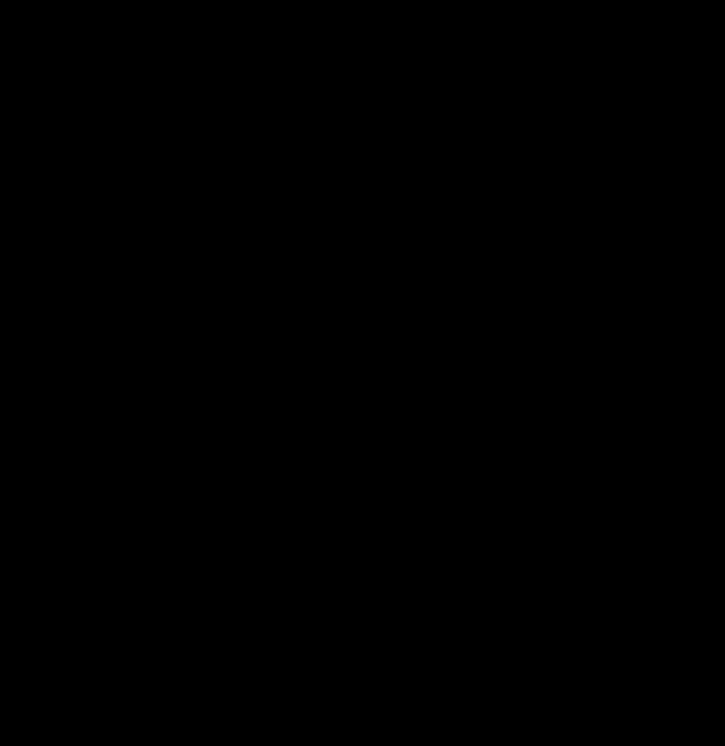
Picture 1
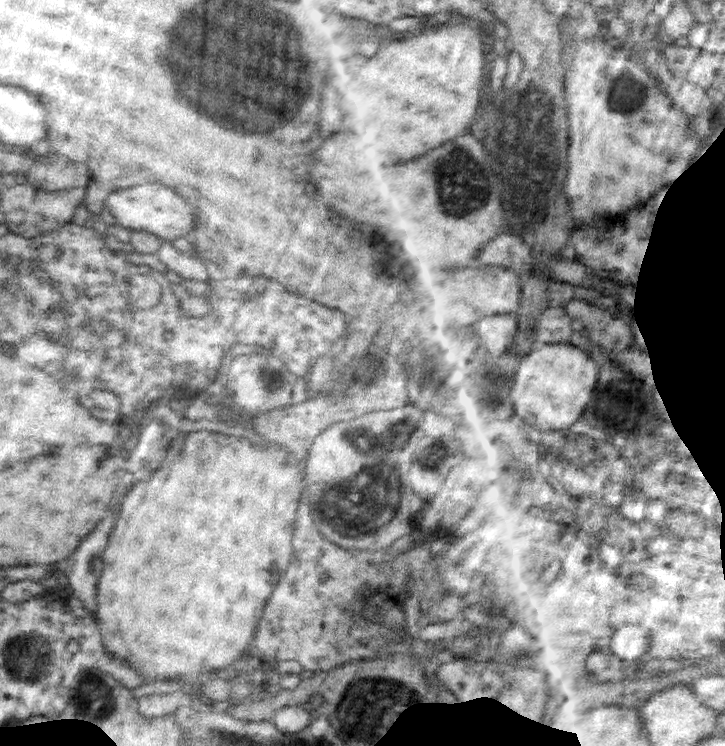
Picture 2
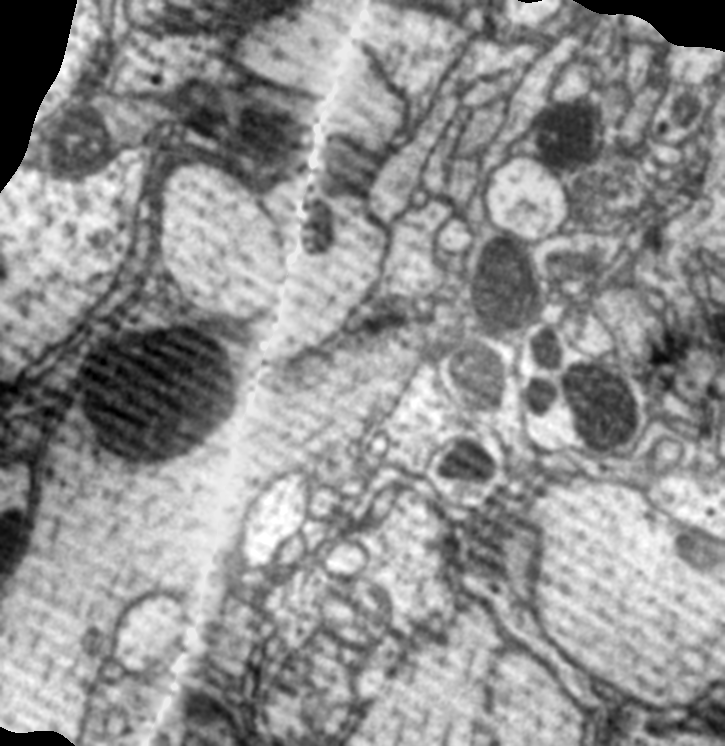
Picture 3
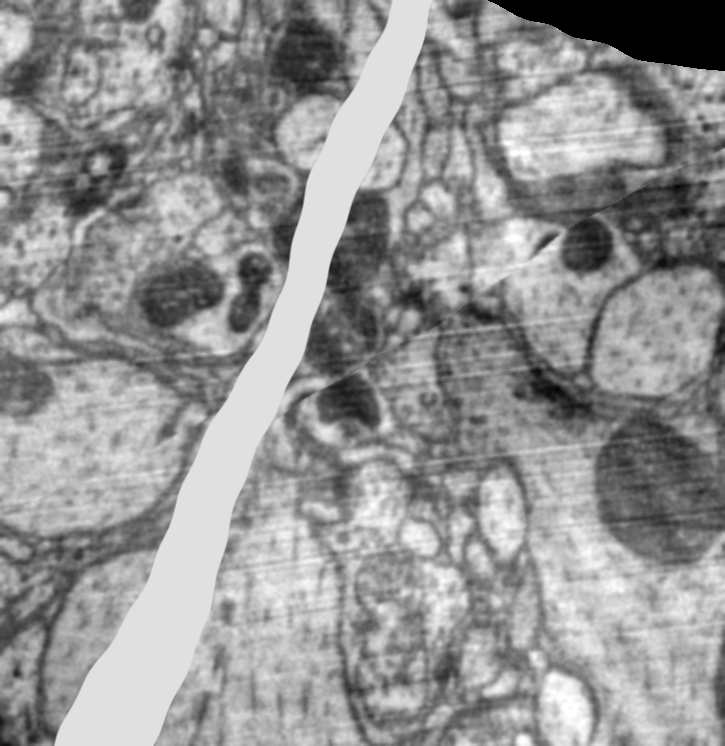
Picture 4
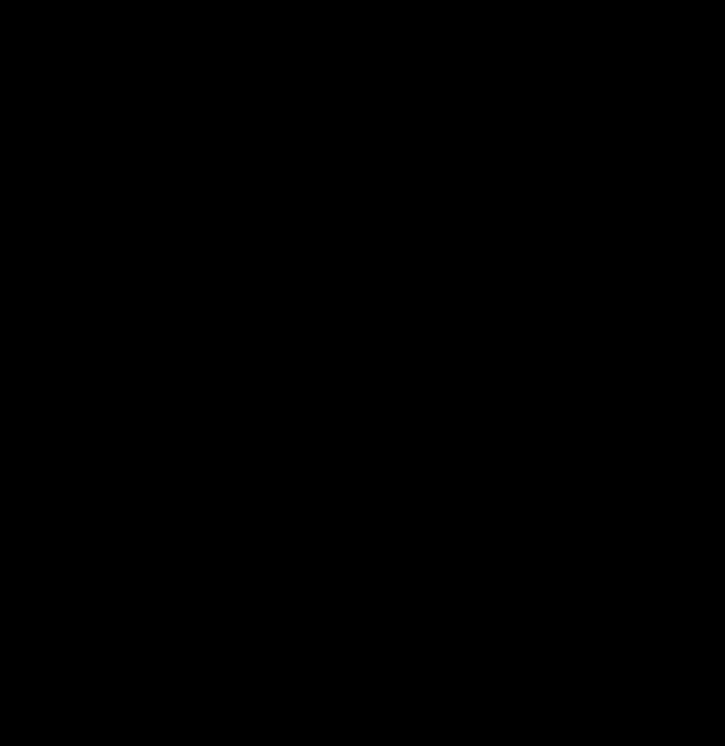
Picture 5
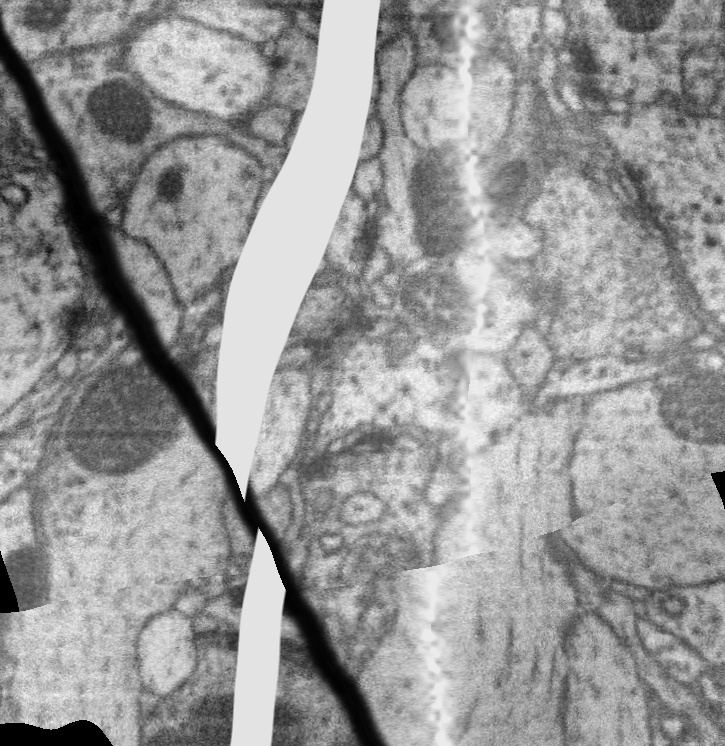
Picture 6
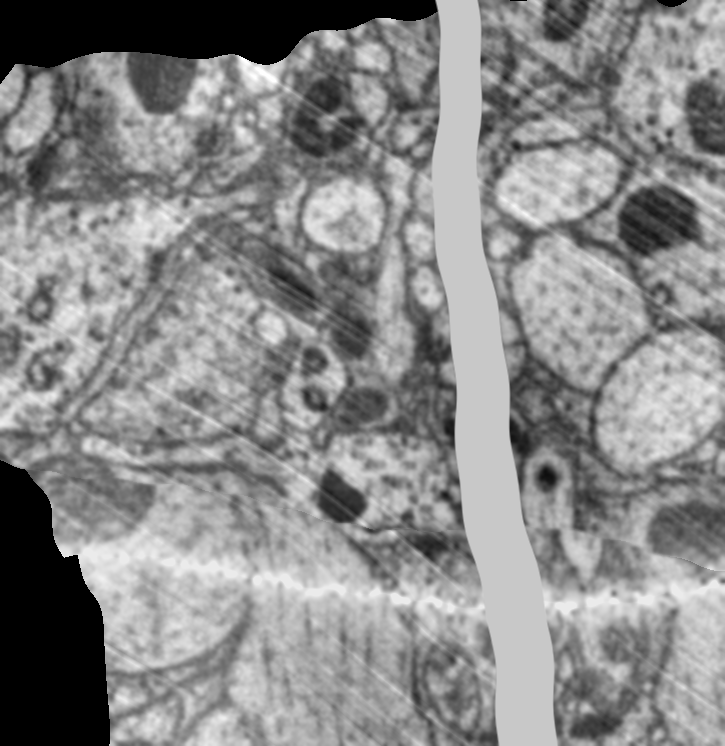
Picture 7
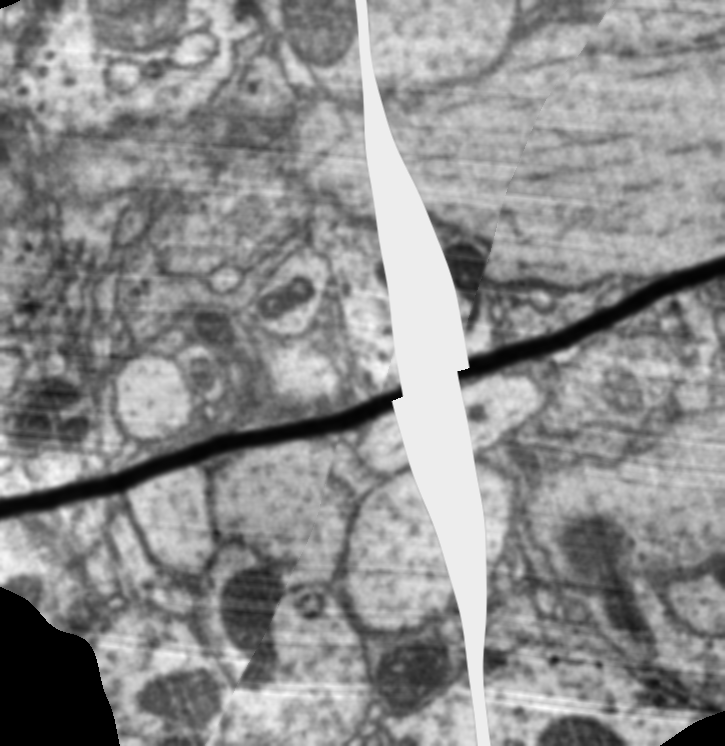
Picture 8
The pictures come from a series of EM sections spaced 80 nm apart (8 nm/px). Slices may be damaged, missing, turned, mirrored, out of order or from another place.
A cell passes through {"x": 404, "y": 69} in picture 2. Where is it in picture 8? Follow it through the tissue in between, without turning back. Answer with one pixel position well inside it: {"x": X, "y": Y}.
{"x": 401, "y": 559}

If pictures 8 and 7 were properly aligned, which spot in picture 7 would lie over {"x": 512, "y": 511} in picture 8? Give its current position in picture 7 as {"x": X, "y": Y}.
{"x": 646, "y": 482}

